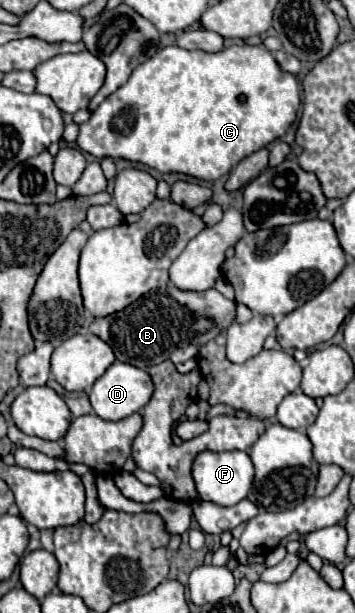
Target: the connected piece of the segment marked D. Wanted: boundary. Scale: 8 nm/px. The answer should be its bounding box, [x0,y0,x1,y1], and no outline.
[90,362,154,420]

